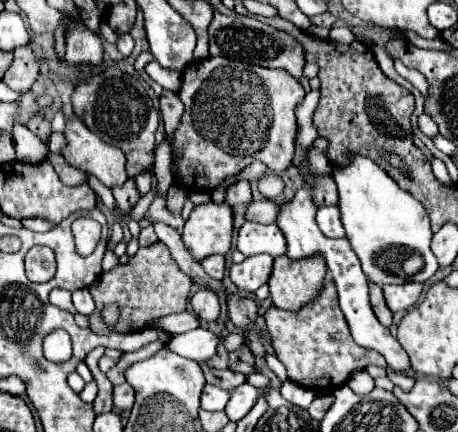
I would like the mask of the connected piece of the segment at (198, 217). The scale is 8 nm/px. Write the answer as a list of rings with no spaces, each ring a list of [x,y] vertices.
[[[207,203],[191,211],[185,229],[183,241],[191,249],[197,261],[221,253],[225,255],[231,249],[233,237],[233,209],[227,203]]]

